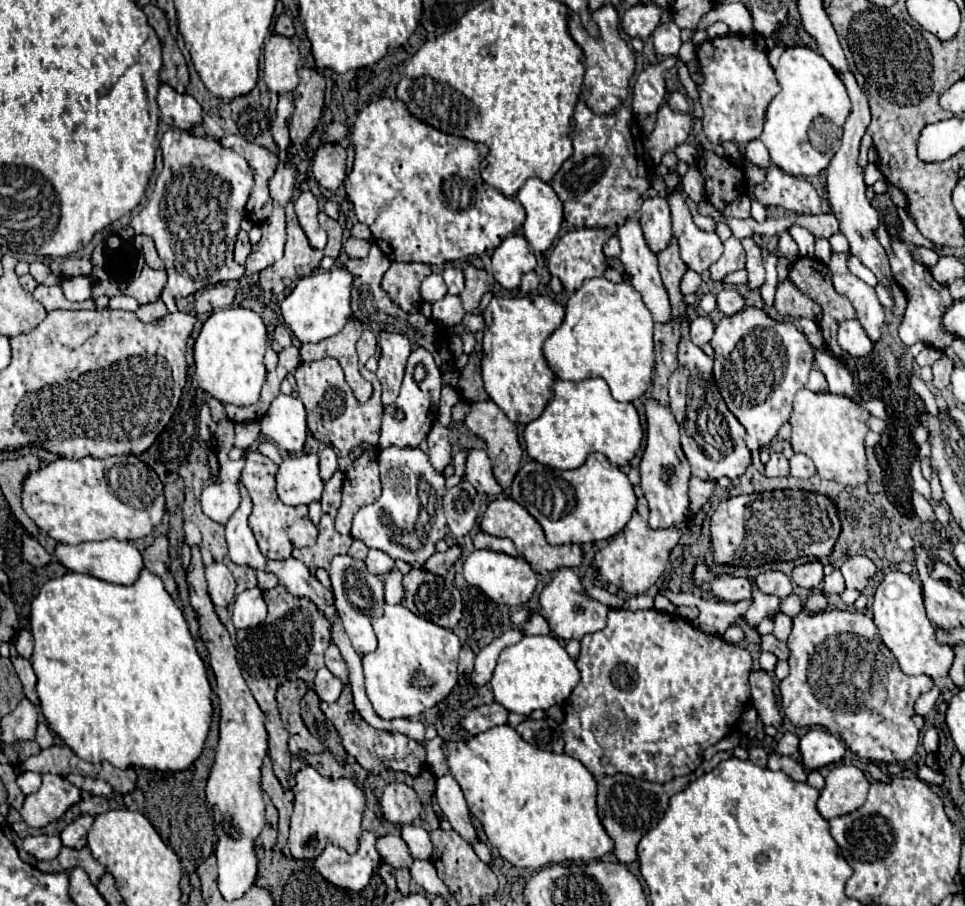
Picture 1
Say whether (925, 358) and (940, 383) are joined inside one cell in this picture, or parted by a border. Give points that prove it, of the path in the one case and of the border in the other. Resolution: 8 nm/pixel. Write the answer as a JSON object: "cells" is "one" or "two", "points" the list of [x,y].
{"cells":"two","points":[[932,367],[936,361],[940,360],[943,357],[943,355]]}

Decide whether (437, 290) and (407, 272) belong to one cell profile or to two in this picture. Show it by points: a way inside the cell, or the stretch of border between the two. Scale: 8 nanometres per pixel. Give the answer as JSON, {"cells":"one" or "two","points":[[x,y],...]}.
{"cells":"two","points":[[422,301],[422,297],[420,294],[421,283],[429,275],[431,275],[431,273],[433,273]]}

